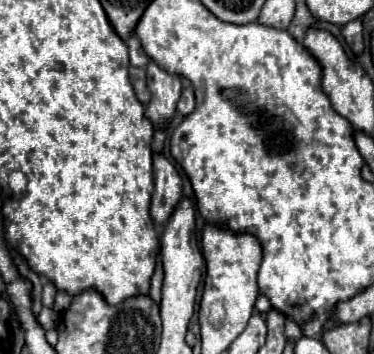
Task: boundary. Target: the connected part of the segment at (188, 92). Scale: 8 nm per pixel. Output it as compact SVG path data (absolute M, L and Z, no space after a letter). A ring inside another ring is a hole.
M188 86L182 90L182 98L178 102L178 112L182 116L188 116L192 110L194 110L194 90L192 90L192 86Z

